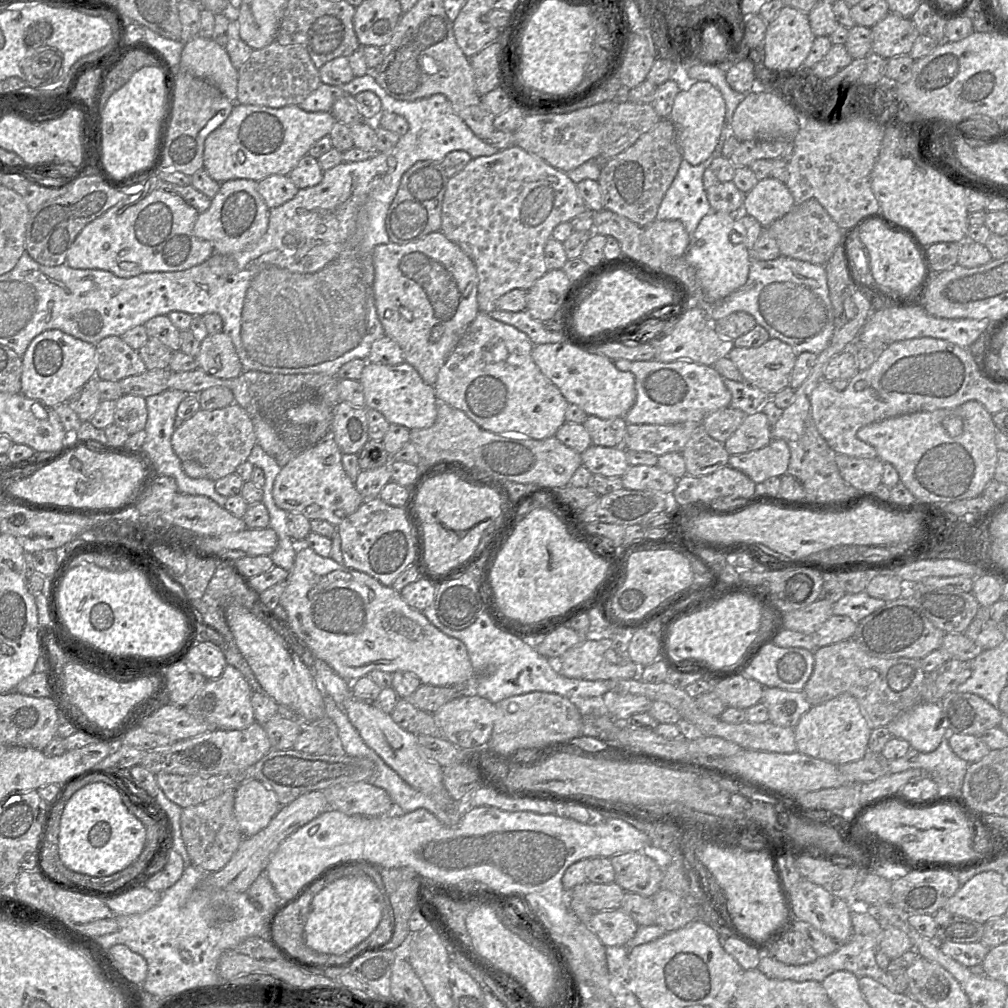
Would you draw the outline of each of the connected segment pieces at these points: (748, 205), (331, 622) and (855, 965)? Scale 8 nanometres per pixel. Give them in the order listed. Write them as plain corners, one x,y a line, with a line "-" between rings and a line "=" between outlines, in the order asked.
769,177
758,181
746,193
742,213
755,218
763,227
768,227
794,207
794,198
786,184
=
298,546
295,561
289,572
287,587
280,597
279,604
284,607
288,614
288,624
290,628
298,635
298,637
306,644
315,658
323,660
334,672
348,682
353,682
363,676
368,675
373,670
379,670
388,673
397,671
407,671
414,673
422,684
451,687
454,685
462,685
474,676
474,670
470,662
465,645
458,639
450,637
442,633
438,628
432,625
423,615
422,611
410,607
400,593
392,588
392,586
384,586
377,579
370,575
348,568
343,564
339,564
331,557
322,557
318,555
312,548
308,546
=
862,906
852,907
851,912
852,934
847,942
839,944
837,950
827,956
819,956
814,962
803,965
787,965
775,960
768,955
762,955
757,969
766,977
776,980
792,980
795,982
816,981
822,983
823,980
837,971
849,971
857,979
870,977
879,982
893,993
902,993
902,989
890,977
886,971
882,970
876,963
875,955
879,950
882,940
884,924
870,915

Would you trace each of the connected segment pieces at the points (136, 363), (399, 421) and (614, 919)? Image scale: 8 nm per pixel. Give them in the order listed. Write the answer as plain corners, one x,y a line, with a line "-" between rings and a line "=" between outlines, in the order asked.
108,336
95,345
96,378
119,382
147,371
138,351
133,350
119,336
=
366,362
359,379
363,387
365,407
380,412
389,424
411,430
430,428
437,418
434,387
426,384
410,364
396,366
=
622,910
593,913
589,921
590,930
605,947
625,946
635,935
638,925

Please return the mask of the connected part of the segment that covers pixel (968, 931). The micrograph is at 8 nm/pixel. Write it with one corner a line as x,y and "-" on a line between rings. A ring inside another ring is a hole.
940,909
934,914
936,941
973,943
979,942
984,933
984,924

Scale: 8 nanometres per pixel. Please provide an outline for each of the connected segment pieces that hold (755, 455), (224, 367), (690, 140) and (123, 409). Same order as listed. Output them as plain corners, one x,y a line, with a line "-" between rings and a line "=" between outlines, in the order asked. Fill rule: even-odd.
773,439
767,446
747,453
730,455
728,465
743,472
755,483
787,473
791,458
788,443
=
223,331
208,334
200,342
195,360
197,368
215,378
236,378
243,372
234,344
=
680,78
680,92
676,95
669,119
674,124
680,147
682,159
692,166
697,166
706,161
715,151
724,128
726,116
726,103
721,92
706,81
684,81
=
123,394
115,401
114,424
128,434
144,430
147,421
147,406
141,396

